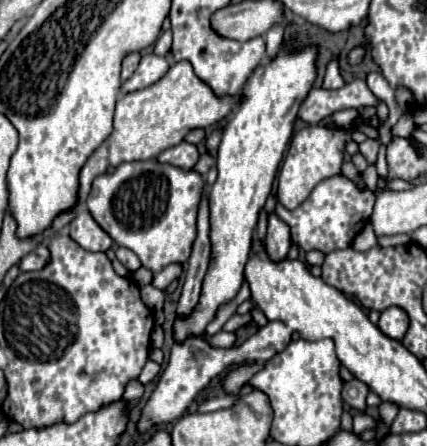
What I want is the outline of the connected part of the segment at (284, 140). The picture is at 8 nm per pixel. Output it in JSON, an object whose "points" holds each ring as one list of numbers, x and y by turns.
{"points":[[283,46,267,66,259,66,253,72,241,90,241,102,221,136,217,152,219,176,209,190,211,256,201,284,201,296,189,316,177,316,173,322,173,340,179,344,191,336,203,338,205,328,215,318,219,306,231,302,243,284,243,270,249,260,259,212,271,194,275,174,293,134,297,110,317,76,315,56,315,46,299,52,291,52]]}

